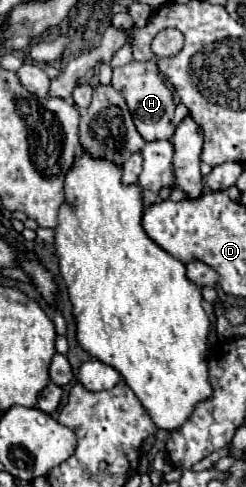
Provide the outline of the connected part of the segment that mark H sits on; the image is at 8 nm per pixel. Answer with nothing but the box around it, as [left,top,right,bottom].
[113,61,175,141]

